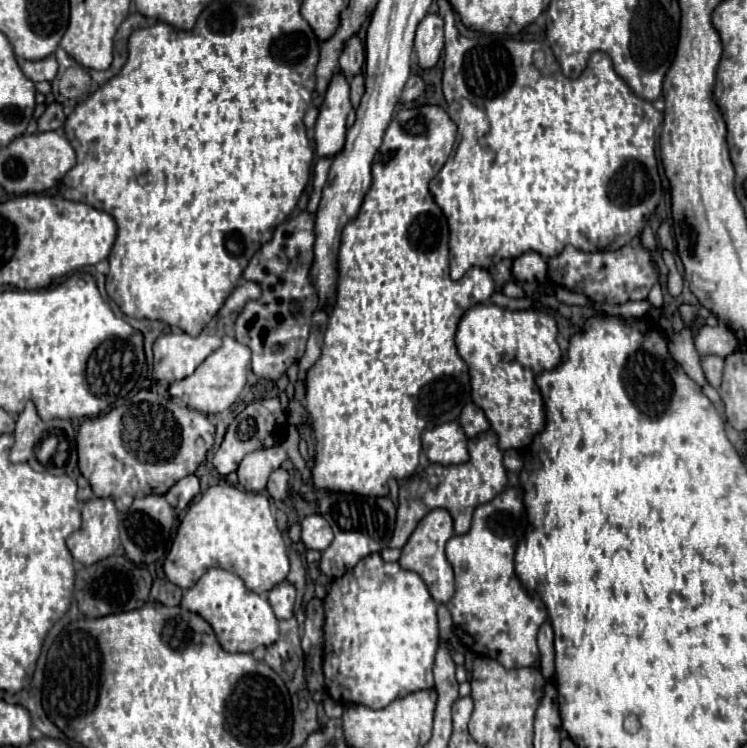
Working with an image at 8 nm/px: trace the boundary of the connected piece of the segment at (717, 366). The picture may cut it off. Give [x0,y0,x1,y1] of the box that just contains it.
[701,355,725,387]

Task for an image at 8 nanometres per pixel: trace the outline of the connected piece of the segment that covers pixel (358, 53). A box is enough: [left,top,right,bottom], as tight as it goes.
[339,35,365,77]

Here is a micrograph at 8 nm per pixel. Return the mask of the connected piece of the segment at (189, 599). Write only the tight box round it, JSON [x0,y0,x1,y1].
[181,569,279,653]

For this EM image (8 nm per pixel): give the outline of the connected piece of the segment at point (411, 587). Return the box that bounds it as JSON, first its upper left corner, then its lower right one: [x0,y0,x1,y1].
[323,553,439,709]

